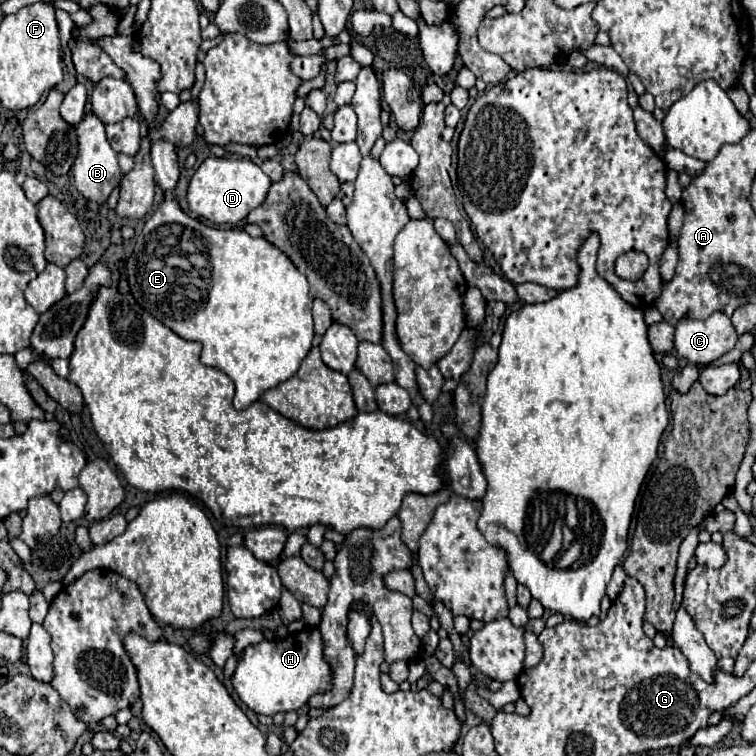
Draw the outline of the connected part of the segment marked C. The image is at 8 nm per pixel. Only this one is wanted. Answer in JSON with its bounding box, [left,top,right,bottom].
[676,311,738,365]

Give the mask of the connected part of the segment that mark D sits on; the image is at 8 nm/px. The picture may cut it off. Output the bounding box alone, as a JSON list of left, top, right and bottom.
[186,157,272,225]

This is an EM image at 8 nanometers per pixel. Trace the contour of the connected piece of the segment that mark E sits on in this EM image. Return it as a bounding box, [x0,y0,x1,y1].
[126,141,314,409]

